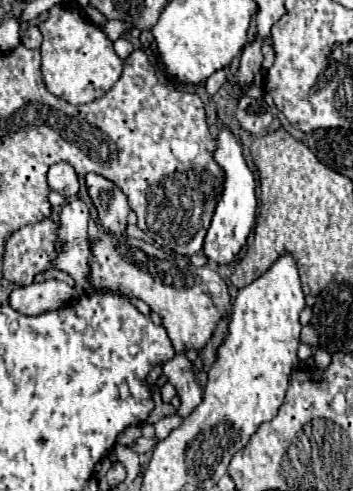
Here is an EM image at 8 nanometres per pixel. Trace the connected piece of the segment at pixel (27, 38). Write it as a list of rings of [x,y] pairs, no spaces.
[[[30,25],[24,33],[22,33],[22,45],[28,49],[38,49],[42,45],[42,33],[38,29],[38,25]]]

